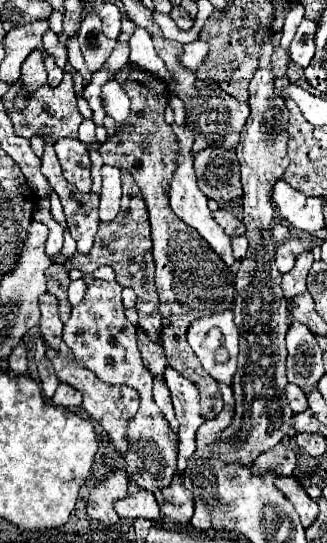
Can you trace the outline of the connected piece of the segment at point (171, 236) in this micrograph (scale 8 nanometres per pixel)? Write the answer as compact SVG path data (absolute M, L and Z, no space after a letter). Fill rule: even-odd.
M127 62L115 76L121 88L131 100L129 124L117 126L117 134L101 144L99 152L105 164L127 168L141 188L143 200L149 208L151 238L153 238L153 258L155 258L155 286L159 294L159 314L163 318L163 348L169 366L179 370L183 376L191 376L201 392L201 412L205 418L215 418L223 410L223 400L217 382L201 368L197 356L187 344L185 332L189 324L197 318L215 314L217 310L231 310L235 298L235 276L231 268L215 256L213 248L199 236L199 232L187 228L183 220L175 216L169 206L169 184L171 170L175 170L175 134L163 120L163 110L167 106L167 84L143 72L141 68Z

